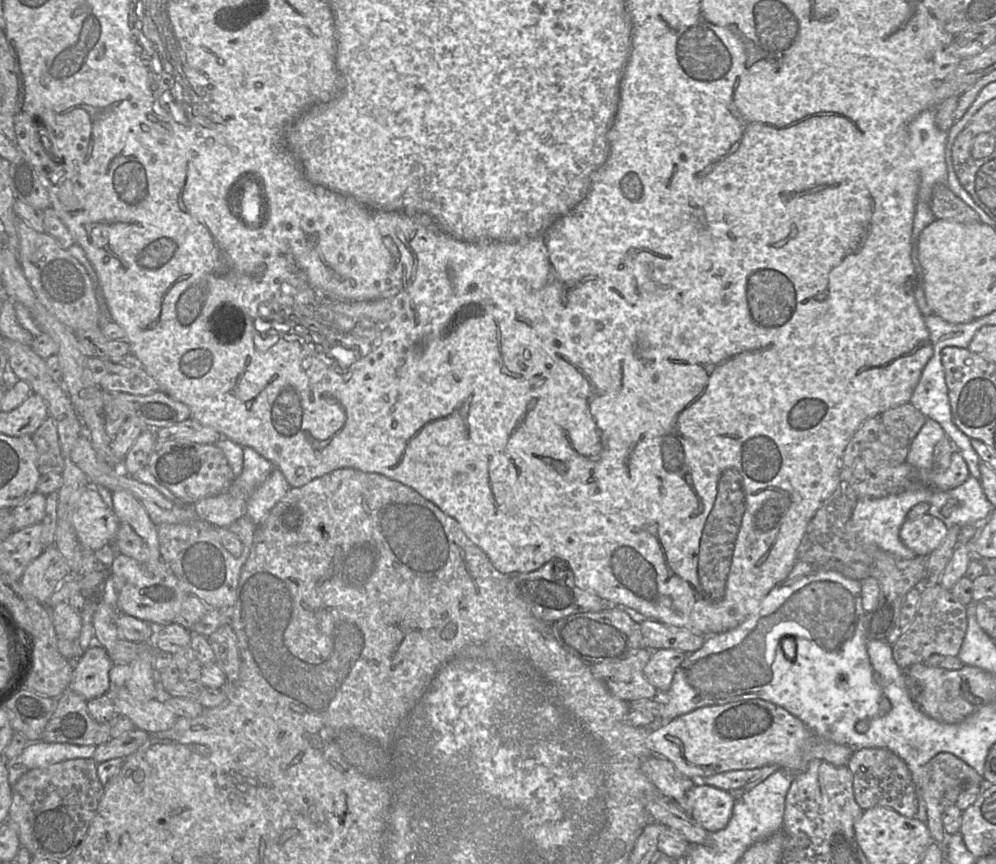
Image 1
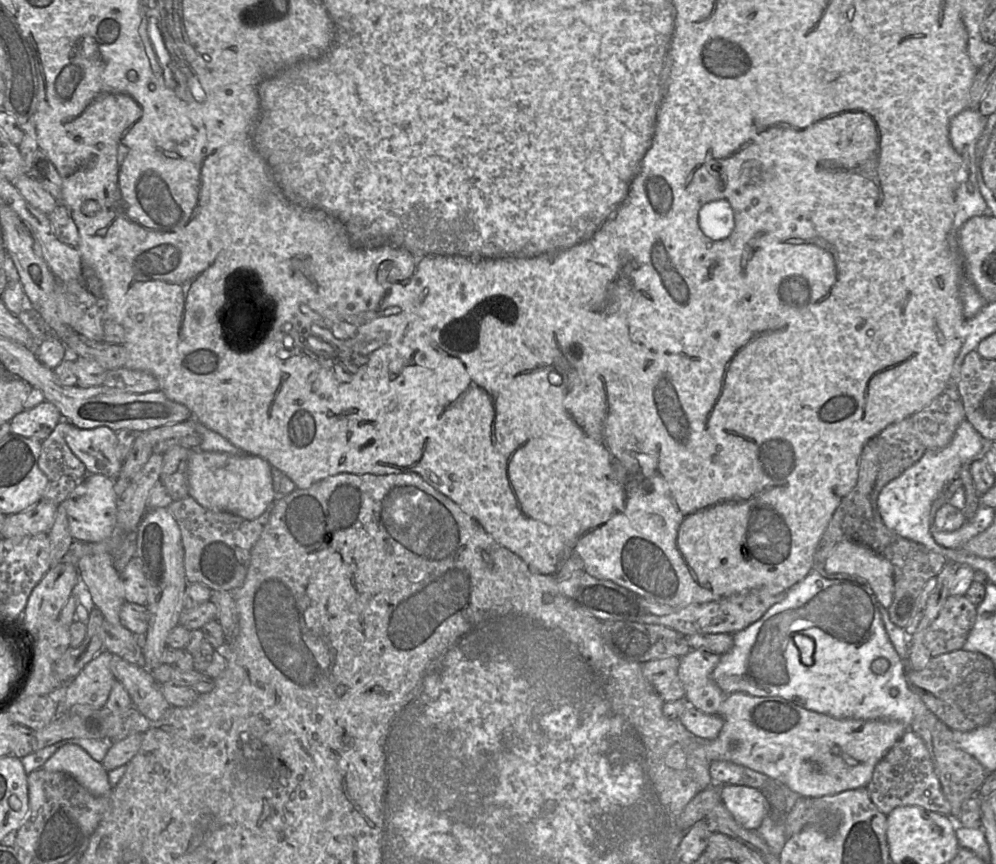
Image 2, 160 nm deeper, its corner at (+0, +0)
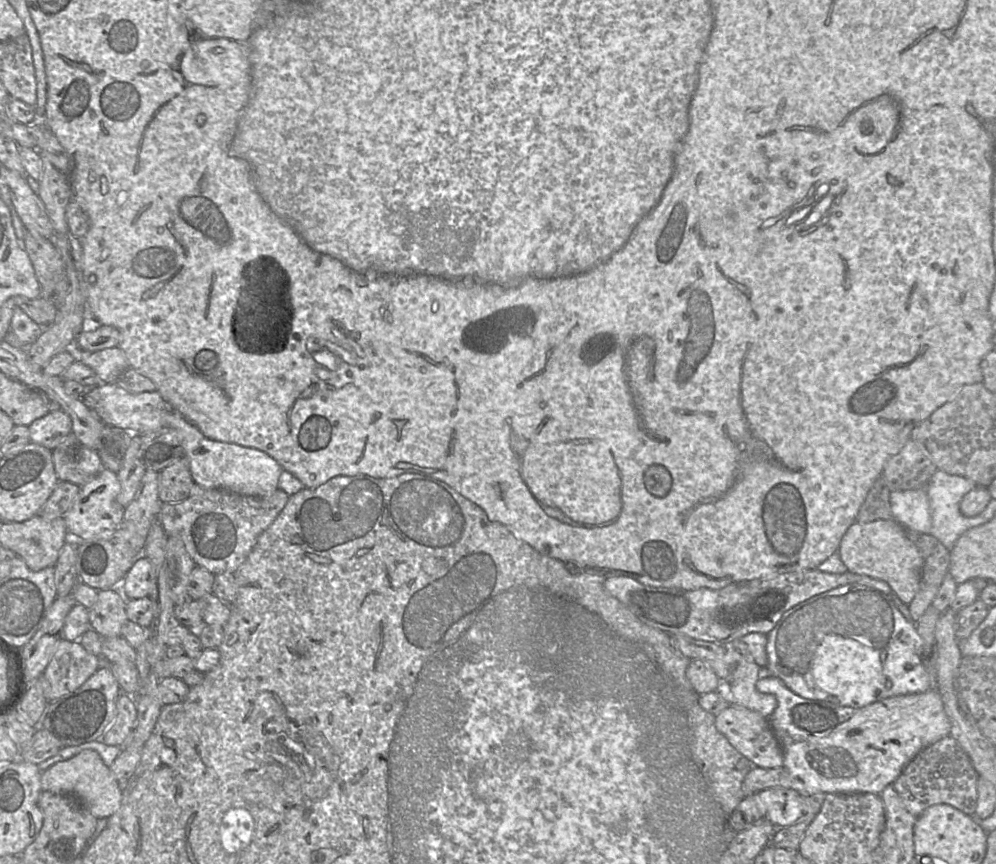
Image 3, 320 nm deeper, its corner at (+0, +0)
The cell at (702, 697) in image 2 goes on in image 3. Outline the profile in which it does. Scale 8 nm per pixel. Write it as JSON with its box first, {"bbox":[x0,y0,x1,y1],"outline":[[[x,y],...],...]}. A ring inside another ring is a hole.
{"bbox":[719,651,775,717],"outline":[[[730,651],[725,654],[729,664],[729,675],[720,679],[719,692],[731,706],[741,706],[769,717],[775,710],[775,696],[760,693],[756,688],[757,681],[763,677],[764,668],[744,653]]]}

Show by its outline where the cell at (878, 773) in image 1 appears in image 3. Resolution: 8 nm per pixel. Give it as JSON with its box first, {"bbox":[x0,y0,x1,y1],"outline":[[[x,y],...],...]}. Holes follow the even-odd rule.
{"bbox":[889,736,979,816],"outline":[[[950,736],[922,749],[902,770],[901,774],[889,785],[893,785],[907,810],[919,816],[925,809],[937,804],[950,805],[967,815],[974,815],[978,798],[979,775],[971,759],[959,746],[958,742]]]}

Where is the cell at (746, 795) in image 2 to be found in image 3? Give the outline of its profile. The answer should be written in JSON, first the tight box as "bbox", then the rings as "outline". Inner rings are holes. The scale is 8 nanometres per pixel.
{"bbox":[754,787,804,828],"outline":[[[771,787],[754,794],[755,803],[762,819],[770,821],[776,828],[790,826],[802,819],[804,811],[804,796],[794,789]]]}

